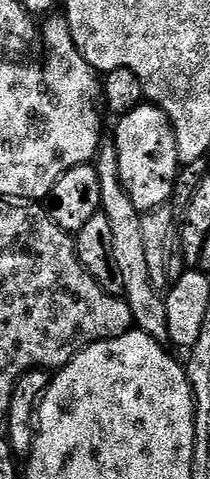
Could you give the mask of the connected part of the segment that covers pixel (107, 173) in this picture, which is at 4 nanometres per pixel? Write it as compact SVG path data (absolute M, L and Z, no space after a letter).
M105 145L100 152L92 148L98 154L97 172L99 182L102 186L101 209L110 222L110 230L113 231L114 247L112 263L115 267L115 279L118 281L120 293L131 308L131 314L135 327L144 333L150 334L152 338L160 343L169 341L167 328L167 308L165 299L157 293L149 281L149 270L146 263L146 250L143 249L141 232L141 213L126 194L124 187L120 184L118 174L117 152L113 145Z

